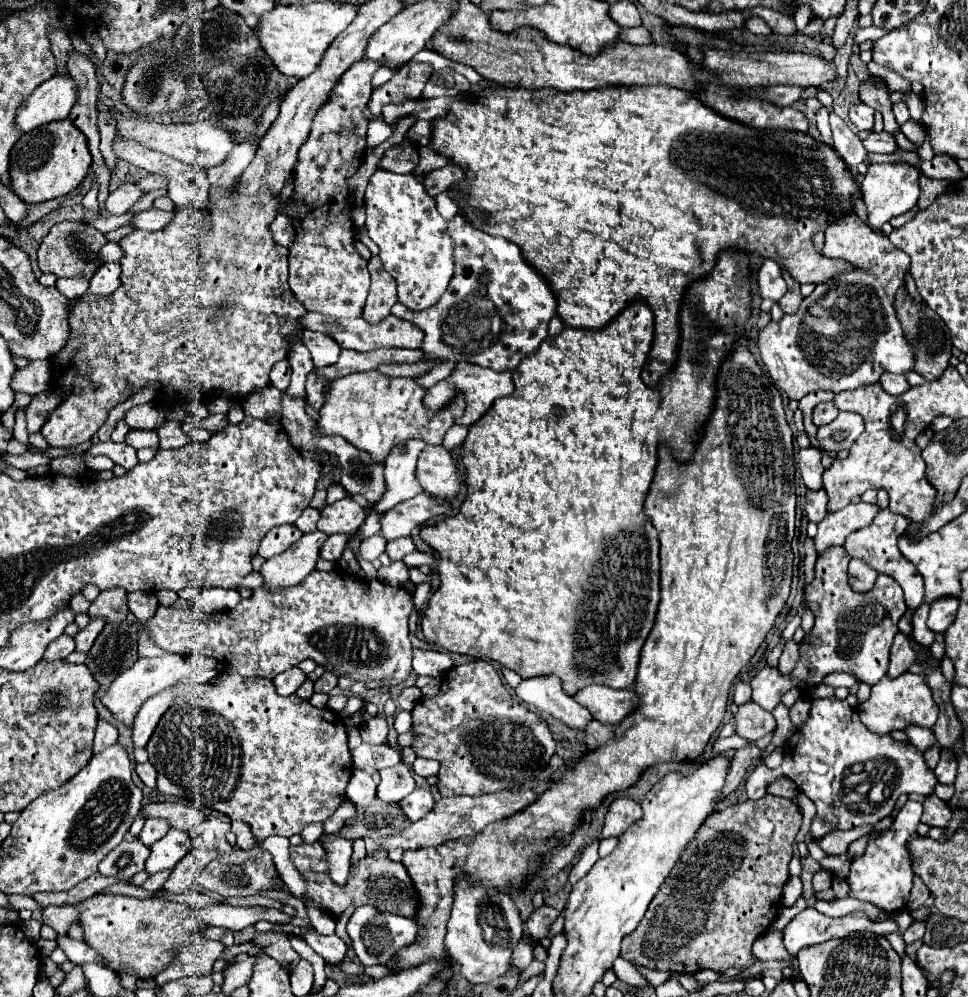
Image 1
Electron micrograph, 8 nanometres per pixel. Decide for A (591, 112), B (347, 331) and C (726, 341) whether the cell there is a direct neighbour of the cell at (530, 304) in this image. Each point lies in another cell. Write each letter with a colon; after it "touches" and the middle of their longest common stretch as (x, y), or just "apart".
A: touches (521, 254)
B: touches (412, 323)
C: touches (531, 353)

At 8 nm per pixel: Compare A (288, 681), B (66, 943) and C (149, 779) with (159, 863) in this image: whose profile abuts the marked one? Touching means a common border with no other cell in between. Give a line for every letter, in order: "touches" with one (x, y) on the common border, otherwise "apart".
A: apart
B: apart
C: apart

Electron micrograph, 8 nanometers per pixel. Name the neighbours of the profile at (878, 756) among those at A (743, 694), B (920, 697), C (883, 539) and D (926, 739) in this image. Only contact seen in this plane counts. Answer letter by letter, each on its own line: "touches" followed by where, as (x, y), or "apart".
A: apart
B: touches (867, 727)
C: apart
D: touches (917, 747)

